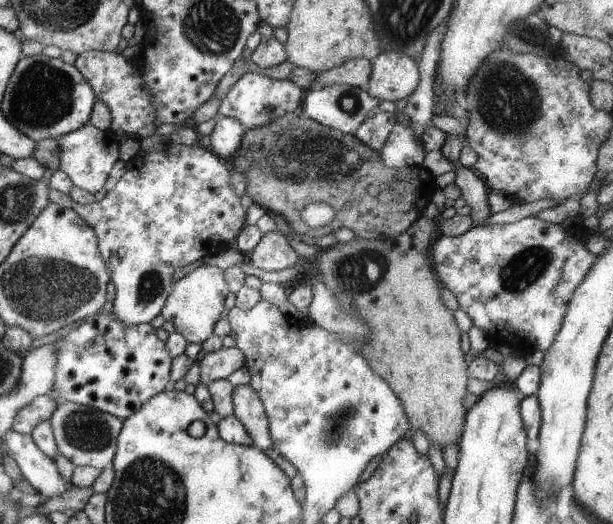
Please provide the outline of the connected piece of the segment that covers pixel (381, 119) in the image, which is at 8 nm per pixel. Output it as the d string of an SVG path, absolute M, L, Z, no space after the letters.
M376 112L374 116L366 117L352 134L360 142L364 142L366 146L377 151L390 134L395 121L396 116L393 115L393 112Z

